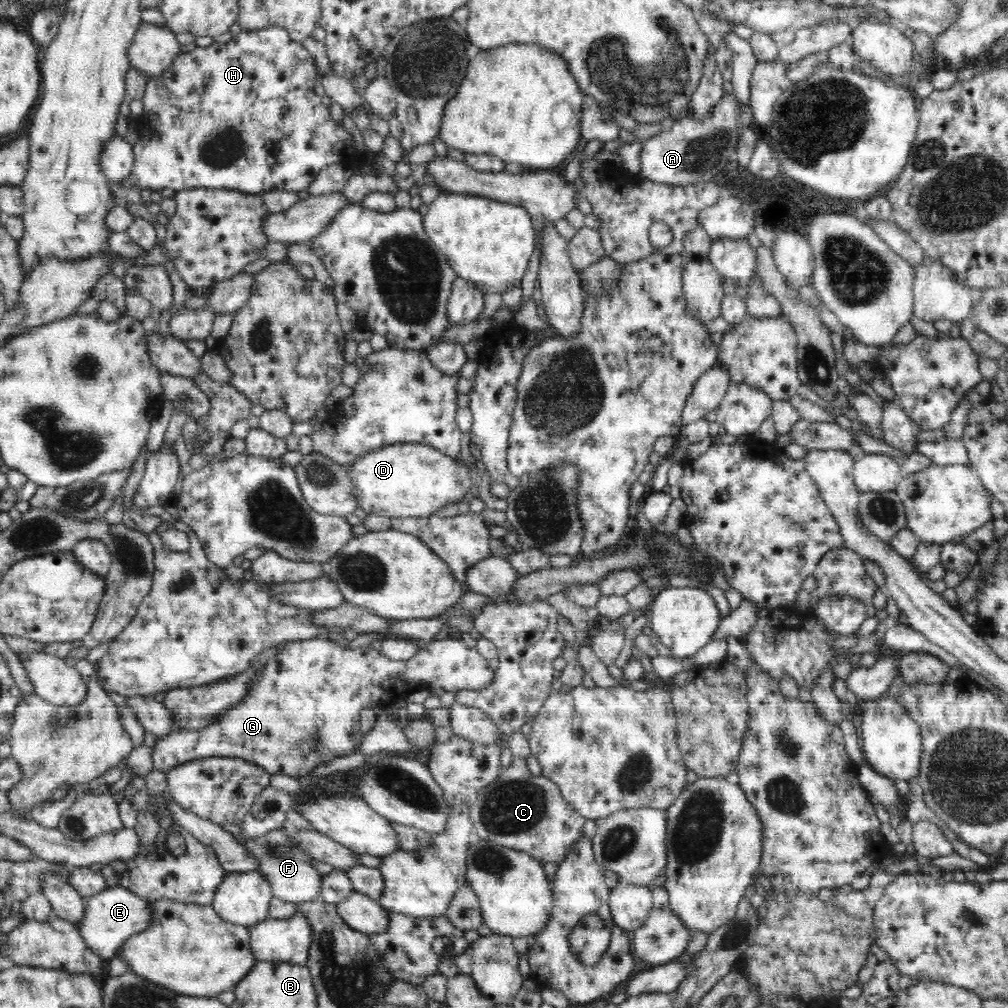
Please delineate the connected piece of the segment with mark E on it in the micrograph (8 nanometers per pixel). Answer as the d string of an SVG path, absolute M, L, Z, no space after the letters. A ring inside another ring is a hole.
M117 885L89 896L85 900L84 916L75 924L85 945L104 960L111 960L130 936L144 930L151 923L151 900Z

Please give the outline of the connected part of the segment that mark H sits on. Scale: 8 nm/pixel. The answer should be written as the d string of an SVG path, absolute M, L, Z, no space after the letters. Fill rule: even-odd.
M275 25L260 30L243 30L226 44L214 41L208 48L196 47L189 53L178 53L178 56L172 62L172 66L164 74L150 76L150 80L148 80L145 93L141 98L143 102L141 114L146 118L146 124L150 124L152 130L142 130L140 132L140 140L132 146L135 157L131 173L118 182L110 182L111 193L116 197L116 200L120 201L124 190L132 188L132 186L142 189L150 188L152 191L171 188L176 192L196 187L232 189L255 195L260 195L272 189L296 193L301 190L308 190L310 183L322 168L336 163L342 163L345 167L348 167L348 162L356 154L352 134L342 127L342 122L336 122L332 119L330 107L325 106L320 99L321 97L316 95L314 85L318 80L321 80L321 78L316 75L314 58L304 49L302 43L292 40L288 31Z

